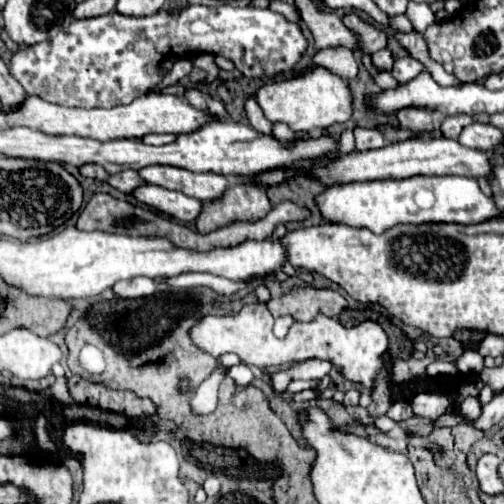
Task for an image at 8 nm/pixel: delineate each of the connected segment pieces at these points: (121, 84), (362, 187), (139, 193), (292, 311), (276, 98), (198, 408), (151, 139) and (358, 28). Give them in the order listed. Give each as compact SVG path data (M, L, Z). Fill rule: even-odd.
M184 4L174 12L158 10L150 16L124 16L120 12L110 12L104 16L72 20L72 24L60 30L58 36L54 36L52 40L20 48L10 58L8 70L30 96L40 96L42 100L62 106L112 108L116 104L130 104L138 96L152 92L180 58L194 58L208 52L232 60L244 76L260 78L274 74L290 74L304 56L306 42L306 34L300 30L300 26L288 22L282 14L276 14L268 8L212 8Z
M412 176L406 180L338 184L320 192L316 204L324 220L332 224L348 224L352 228L368 228L376 234L386 232L396 224L478 224L502 214L480 190L478 182L468 176Z
M142 184L140 188L136 188L136 192L132 192L132 196L138 202L148 204L150 208L156 208L158 212L164 212L182 222L194 222L202 210L200 200L192 196L184 196L182 192L156 188L154 184Z
M308 286L294 288L290 294L280 298L272 298L266 306L274 318L288 314L298 322L310 322L318 314L326 314L330 318L338 316L346 308L346 300L334 290L316 290Z
M312 66L300 76L262 84L256 92L256 98L270 122L286 122L296 132L312 132L328 128L336 122L346 122L352 118L354 106L350 86L338 74L330 72L324 66Z
M214 374L210 376L208 380L204 380L194 396L192 396L192 410L196 414L210 414L214 408L216 408L216 402L218 402L218 384L220 384L222 376L220 374Z
M146 134L142 138L144 144L150 144L150 146L162 146L162 144L170 144L172 140L176 140L174 134Z
M346 12L344 18L342 18L342 22L344 22L348 28L352 28L354 32L358 32L358 34L362 36L362 40L364 40L364 52L366 52L366 54L368 54L368 52L372 54L372 52L378 52L378 50L386 48L386 44L388 44L386 32L382 32L382 30L378 30L376 26L368 24L368 22L362 20L358 14Z

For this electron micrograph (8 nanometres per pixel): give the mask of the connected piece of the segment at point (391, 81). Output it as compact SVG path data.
M362 56L362 62L364 62L364 66L366 66L366 70L370 72L370 76L376 80L376 84L382 88L382 90L388 90L388 88L398 88L400 86L400 82L396 82L396 78L392 76L392 74L388 74L388 72L378 72L372 64L370 64L370 56Z

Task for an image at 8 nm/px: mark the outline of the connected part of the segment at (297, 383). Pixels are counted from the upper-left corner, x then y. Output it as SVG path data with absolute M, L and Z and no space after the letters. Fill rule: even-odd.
M292 380L286 388L286 392L302 392L302 390L310 390L310 388L318 388L320 380Z

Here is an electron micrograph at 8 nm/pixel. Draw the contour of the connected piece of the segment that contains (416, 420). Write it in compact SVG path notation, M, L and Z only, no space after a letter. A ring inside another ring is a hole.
M413 416L399 425L407 433L416 436L428 436L433 431L433 421L419 416Z

